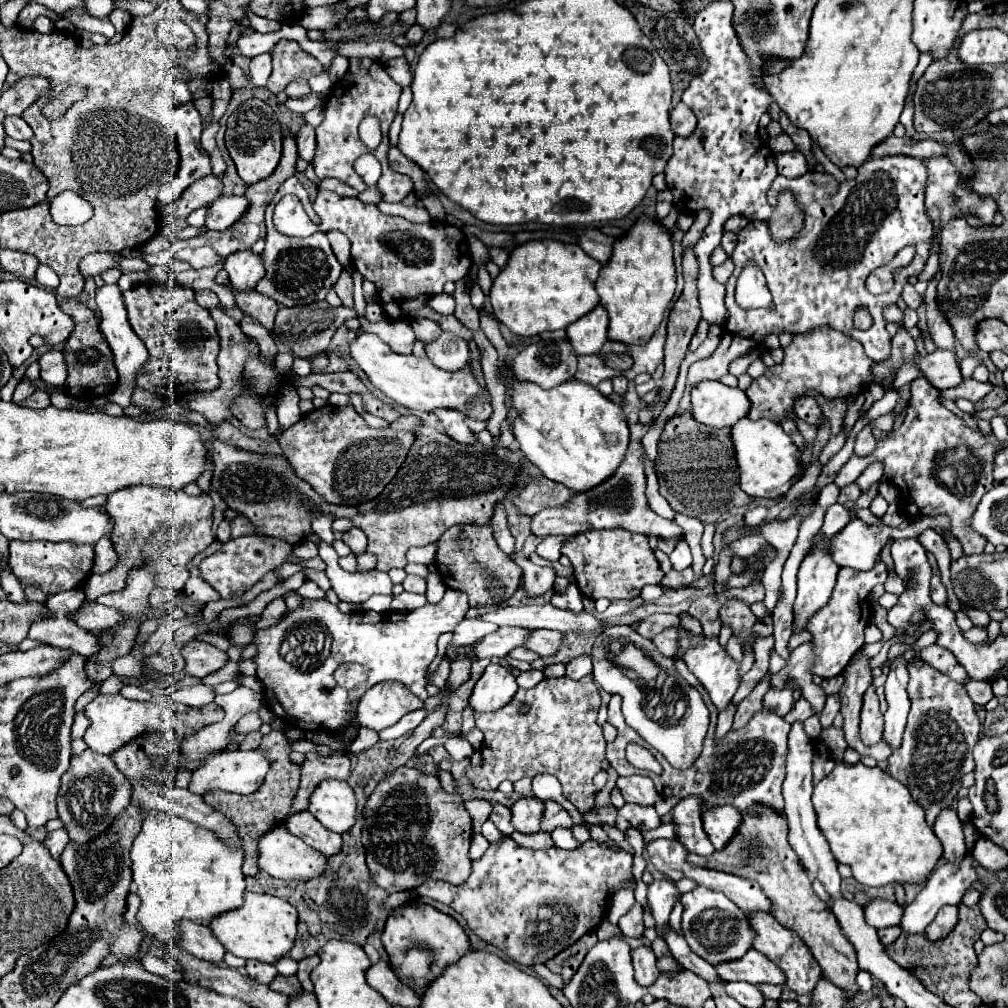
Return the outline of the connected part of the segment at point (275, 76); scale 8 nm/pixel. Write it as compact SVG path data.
M282 39L272 49L272 75L266 83L266 87L272 93L280 93L286 89L286 85L298 77L310 79L314 75L322 73L322 65L302 51L302 47L296 41Z

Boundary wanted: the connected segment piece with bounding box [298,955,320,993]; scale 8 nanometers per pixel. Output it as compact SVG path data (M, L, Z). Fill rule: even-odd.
M318 955L298 961L298 979L300 979L304 991L308 991L308 993L314 993L314 985L312 985L312 981L310 981L310 973L312 973L312 969L314 969L318 963L320 963L320 957L318 957Z

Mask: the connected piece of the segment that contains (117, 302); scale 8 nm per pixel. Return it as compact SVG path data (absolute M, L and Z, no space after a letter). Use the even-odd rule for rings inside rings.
M118 285L98 287L96 289L96 303L98 303L98 311L100 311L100 331L106 337L106 343L110 345L110 349L114 353L114 363L116 363L116 369L120 373L120 385L106 397L108 397L108 401L118 403L122 407L128 407L132 389L136 387L136 381L134 381L136 371L148 359L148 351L146 351L144 343L140 343L140 339L136 337L136 333L132 331L132 327L128 323L128 311L126 311L124 297L122 297L122 291Z

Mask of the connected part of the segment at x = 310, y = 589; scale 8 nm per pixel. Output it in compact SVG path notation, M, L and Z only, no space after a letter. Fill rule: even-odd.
M306 581L296 593L302 599L326 599L326 591L322 591L314 581Z

